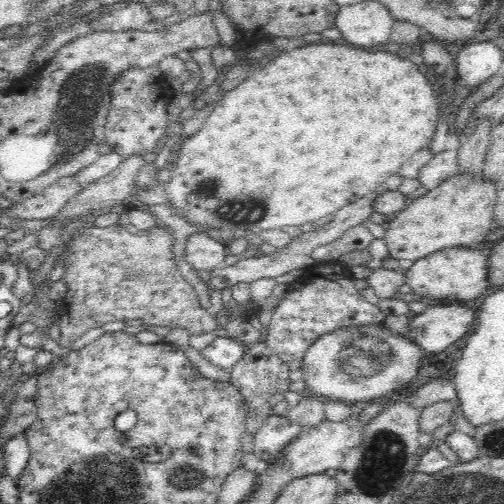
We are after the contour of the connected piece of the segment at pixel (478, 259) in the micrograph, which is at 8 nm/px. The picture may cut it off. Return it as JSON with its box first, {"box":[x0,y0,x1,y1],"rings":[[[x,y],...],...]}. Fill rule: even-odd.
{"box":[405,248,491,304],"rings":[[[444,248],[430,256],[408,264],[405,282],[414,293],[430,298],[453,298],[460,304],[467,300],[480,301],[491,285],[488,280],[489,256],[484,256],[478,248]]]}

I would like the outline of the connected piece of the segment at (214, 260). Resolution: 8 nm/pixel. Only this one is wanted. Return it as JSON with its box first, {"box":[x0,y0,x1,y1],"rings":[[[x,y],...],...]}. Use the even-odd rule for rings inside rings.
{"box":[185,229,225,272],"rings":[[[203,229],[188,238],[185,250],[186,262],[198,270],[210,272],[223,265],[225,254],[224,244],[220,244],[215,233]]]}

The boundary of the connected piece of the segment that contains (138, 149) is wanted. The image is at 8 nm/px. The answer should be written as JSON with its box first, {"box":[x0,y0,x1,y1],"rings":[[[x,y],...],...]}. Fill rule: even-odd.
{"box":[105,65,174,159],"rings":[[[159,65],[122,71],[113,82],[111,105],[105,122],[105,142],[111,150],[124,159],[132,154],[146,156],[158,148],[160,138],[168,132],[168,125],[173,119],[168,109],[174,93]]]}

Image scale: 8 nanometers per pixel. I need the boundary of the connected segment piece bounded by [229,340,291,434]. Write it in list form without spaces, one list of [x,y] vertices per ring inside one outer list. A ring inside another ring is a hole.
[[[263,341],[250,344],[246,354],[230,369],[232,385],[240,389],[244,401],[246,401],[246,430],[247,433],[255,432],[264,424],[268,416],[272,415],[272,408],[281,400],[284,400],[288,386],[290,386],[290,368],[288,363],[280,360]]]

